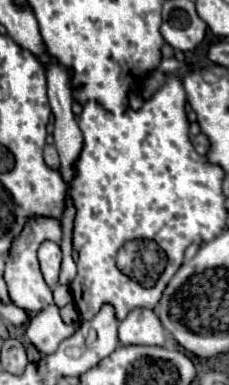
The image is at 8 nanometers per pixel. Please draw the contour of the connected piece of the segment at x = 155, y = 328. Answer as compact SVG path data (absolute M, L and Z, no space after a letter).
M146 308L132 310L118 326L118 338L124 346L164 346L164 328L156 314Z

